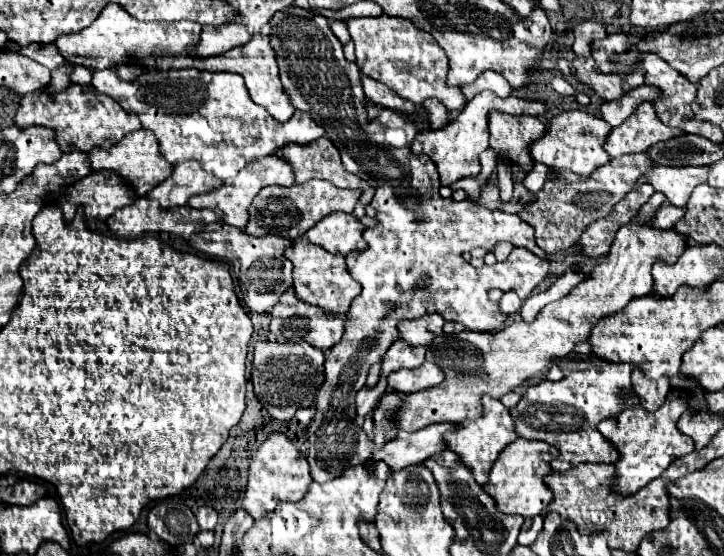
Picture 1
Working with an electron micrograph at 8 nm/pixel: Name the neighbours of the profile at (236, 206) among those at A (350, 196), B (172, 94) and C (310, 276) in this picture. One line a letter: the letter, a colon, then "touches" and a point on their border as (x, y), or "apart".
A: touches (257, 193)
B: touches (248, 163)
C: apart

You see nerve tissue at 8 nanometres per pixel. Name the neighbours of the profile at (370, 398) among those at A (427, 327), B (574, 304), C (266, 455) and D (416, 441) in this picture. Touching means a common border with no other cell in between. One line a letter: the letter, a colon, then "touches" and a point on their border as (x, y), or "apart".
A: apart
B: touches (378, 399)
C: apart
D: apart

